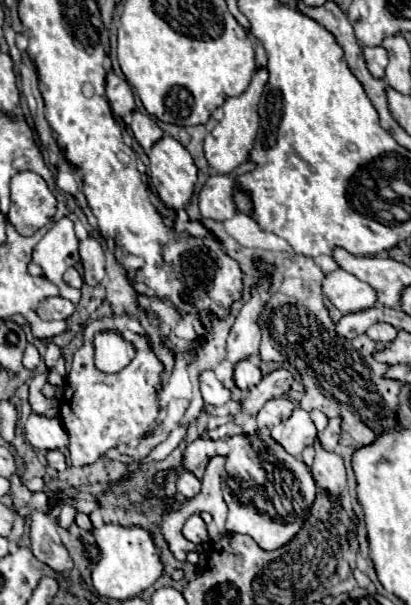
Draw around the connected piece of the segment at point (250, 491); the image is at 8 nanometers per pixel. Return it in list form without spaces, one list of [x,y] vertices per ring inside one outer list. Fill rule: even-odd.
[[[259,431],[253,435],[255,437],[239,433],[219,441],[197,439],[187,447],[183,467],[193,471],[195,477],[203,477],[211,457],[226,457],[222,483],[224,501],[228,506],[226,531],[231,534],[249,535],[257,541],[259,547],[273,551],[291,541],[295,533],[301,529],[313,505],[317,487],[315,483],[311,483],[311,477],[303,477],[303,495],[301,491],[295,491],[297,485],[289,475],[283,475],[283,471],[309,471],[309,467],[301,459],[287,455],[287,451],[283,451],[283,447],[279,447],[279,443],[271,439],[269,431]],[[228,472],[229,488],[226,483]]]

